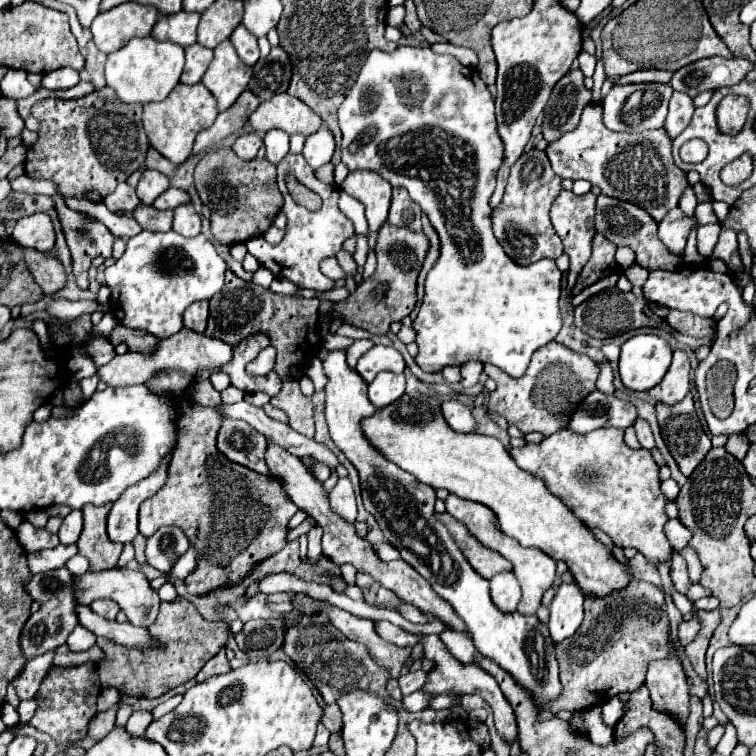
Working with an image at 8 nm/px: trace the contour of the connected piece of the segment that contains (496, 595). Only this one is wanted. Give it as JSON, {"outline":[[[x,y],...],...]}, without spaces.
{"outline":[[[499,573],[491,579],[491,599],[503,613],[513,613],[521,599],[521,587],[513,573]]]}

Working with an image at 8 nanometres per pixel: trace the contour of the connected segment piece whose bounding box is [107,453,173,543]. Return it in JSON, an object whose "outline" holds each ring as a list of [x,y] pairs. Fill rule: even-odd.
{"outline":[[[171,453],[159,463],[159,467],[147,477],[141,479],[137,485],[131,485],[123,491],[123,495],[113,503],[109,517],[107,517],[107,533],[111,541],[117,543],[129,543],[135,539],[137,531],[137,515],[139,515],[139,505],[155,495],[167,481],[167,467],[171,461]]]}

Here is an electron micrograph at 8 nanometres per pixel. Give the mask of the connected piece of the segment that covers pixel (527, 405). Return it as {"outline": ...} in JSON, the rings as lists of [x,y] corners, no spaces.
{"outline":[[[555,341],[539,347],[523,377],[511,377],[495,365],[485,365],[483,369],[495,383],[497,389],[489,395],[487,409],[505,417],[511,425],[521,429],[523,433],[541,431],[543,435],[553,435],[563,429],[571,411],[583,401],[587,393],[595,389],[595,381],[599,375],[599,367],[587,355],[579,355],[565,345]]]}

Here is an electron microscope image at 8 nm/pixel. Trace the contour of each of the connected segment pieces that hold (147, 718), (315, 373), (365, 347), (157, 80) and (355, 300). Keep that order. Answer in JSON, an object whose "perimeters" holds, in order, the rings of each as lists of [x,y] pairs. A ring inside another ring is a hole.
{"perimeters":[[[[133,711],[133,715],[127,721],[127,731],[131,731],[131,735],[135,737],[143,737],[147,725],[153,721],[151,711]]],[[[313,359],[313,361],[309,363],[307,375],[313,379],[313,383],[315,383],[315,391],[323,391],[323,387],[325,387],[325,379],[323,379],[323,369],[321,369],[321,361],[319,361],[319,359]]],[[[357,339],[349,349],[347,349],[347,363],[351,363],[351,367],[355,367],[355,363],[359,361],[359,357],[369,351],[375,343],[371,339]]],[[[135,37],[123,49],[111,53],[105,63],[107,85],[117,93],[123,103],[149,103],[165,99],[179,83],[185,65],[183,47],[169,41],[155,41],[151,37]]],[[[385,223],[383,231],[379,231],[379,243],[375,247],[377,271],[371,275],[371,283],[359,283],[359,287],[353,295],[349,295],[345,301],[335,303],[333,317],[343,315],[343,319],[349,321],[351,325],[367,329],[373,335],[385,335],[393,321],[401,321],[403,317],[407,317],[413,311],[413,307],[417,303],[417,275],[423,267],[427,251],[429,251],[429,239],[423,233],[391,227]],[[377,283],[389,285],[389,291],[383,299],[373,297],[371,289]]]]}

